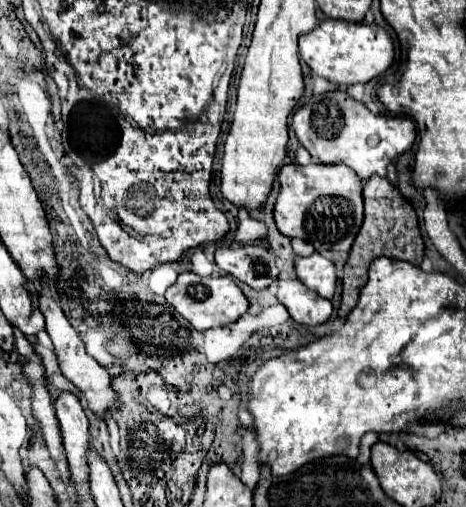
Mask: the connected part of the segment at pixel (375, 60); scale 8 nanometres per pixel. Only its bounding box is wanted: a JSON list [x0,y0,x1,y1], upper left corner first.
[300,19,394,87]

